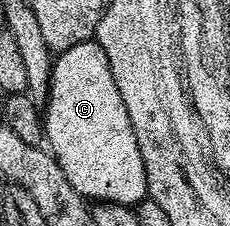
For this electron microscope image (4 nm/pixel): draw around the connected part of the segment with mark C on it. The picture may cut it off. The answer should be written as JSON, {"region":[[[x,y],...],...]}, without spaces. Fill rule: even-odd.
{"region":[[[96,39],[75,43],[75,47],[67,47],[56,54],[51,71],[49,95],[43,106],[43,124],[48,152],[53,154],[63,175],[67,175],[67,183],[75,187],[80,197],[93,203],[114,201],[130,207],[146,200],[149,188],[143,167],[143,155],[139,151],[139,143],[135,139],[135,131],[127,115],[123,95],[119,95],[119,87],[115,87],[111,63],[107,63],[107,54],[103,52],[103,47],[99,47]]]}

